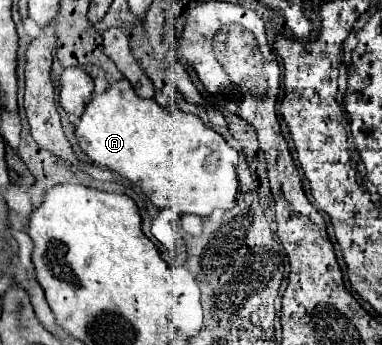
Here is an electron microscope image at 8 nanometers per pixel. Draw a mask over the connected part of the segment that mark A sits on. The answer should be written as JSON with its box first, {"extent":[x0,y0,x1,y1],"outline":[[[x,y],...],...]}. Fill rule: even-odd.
{"extent":[76,78,238,216],"outline":[[[120,78],[114,86],[106,88],[102,94],[94,92],[90,102],[84,106],[84,114],[76,124],[76,140],[82,152],[96,164],[116,170],[120,176],[138,184],[144,194],[158,208],[174,208],[180,214],[192,212],[198,216],[210,216],[212,210],[230,210],[238,196],[236,164],[238,152],[226,144],[226,140],[208,128],[198,116],[184,114],[178,108],[166,112],[152,98],[140,98],[128,80]]]}

